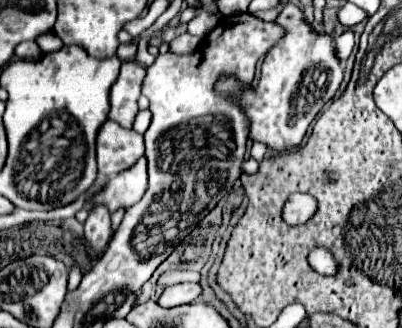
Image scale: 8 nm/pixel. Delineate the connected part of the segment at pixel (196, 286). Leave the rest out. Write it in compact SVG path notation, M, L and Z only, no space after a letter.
M178 283L178 285L170 285L166 287L166 291L162 293L162 297L158 299L158 303L166 309L176 307L176 305L186 305L196 301L202 295L202 287L200 283Z

